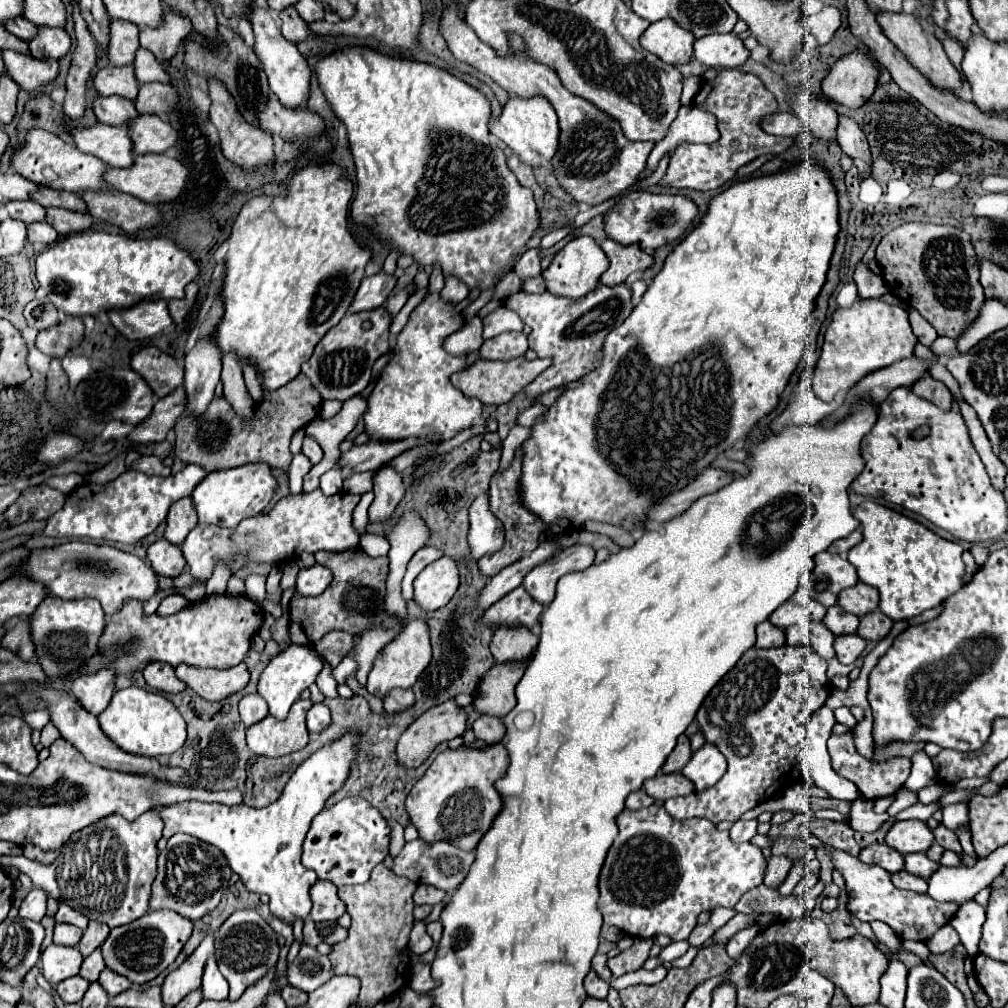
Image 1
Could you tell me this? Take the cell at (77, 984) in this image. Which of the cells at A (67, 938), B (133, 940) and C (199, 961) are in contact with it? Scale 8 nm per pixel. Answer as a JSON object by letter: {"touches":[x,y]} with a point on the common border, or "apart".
{"A":"apart","B":"apart","C":"apart"}

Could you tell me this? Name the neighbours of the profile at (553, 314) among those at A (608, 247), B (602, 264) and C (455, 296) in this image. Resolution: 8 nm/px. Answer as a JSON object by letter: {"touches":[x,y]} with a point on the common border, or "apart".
{"A":{"touches":[612,286]},"B":{"touches":[571,298]},"C":"apart"}

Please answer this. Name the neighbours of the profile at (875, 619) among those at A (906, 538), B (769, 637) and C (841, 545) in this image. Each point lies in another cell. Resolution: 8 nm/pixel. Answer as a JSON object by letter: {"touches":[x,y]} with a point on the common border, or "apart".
{"A":{"touches":[885,614]},"B":"apart","C":"apart"}

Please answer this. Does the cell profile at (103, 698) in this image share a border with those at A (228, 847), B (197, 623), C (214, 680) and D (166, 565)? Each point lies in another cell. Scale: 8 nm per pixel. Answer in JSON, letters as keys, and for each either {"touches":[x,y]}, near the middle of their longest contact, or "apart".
{"A":"apart","B":{"touches":[97,670]},"C":"apart","D":"apart"}

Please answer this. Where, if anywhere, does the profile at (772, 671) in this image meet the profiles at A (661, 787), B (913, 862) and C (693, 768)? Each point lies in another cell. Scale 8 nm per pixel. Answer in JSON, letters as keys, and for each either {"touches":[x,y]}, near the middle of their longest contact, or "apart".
{"A":{"touches":[679,796]},"B":"apart","C":{"touches":[723,773]}}

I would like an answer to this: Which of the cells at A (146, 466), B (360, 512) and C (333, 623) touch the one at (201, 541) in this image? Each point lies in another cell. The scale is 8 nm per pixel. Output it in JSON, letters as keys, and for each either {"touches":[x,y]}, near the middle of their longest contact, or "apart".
{"A":"apart","B":{"touches":[352,518]},"C":{"touches":[336,551]}}

